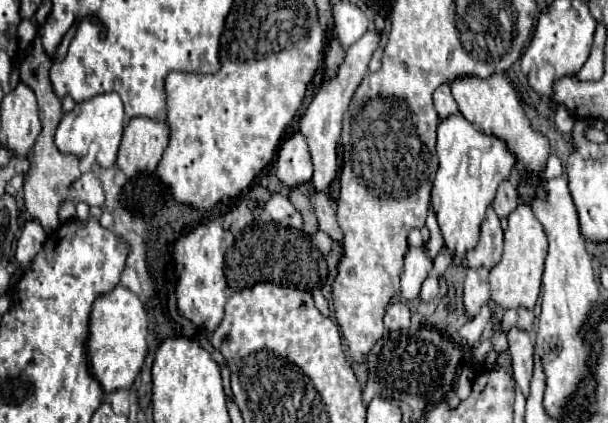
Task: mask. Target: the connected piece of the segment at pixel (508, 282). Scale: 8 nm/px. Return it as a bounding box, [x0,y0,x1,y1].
[489,204,547,310]

